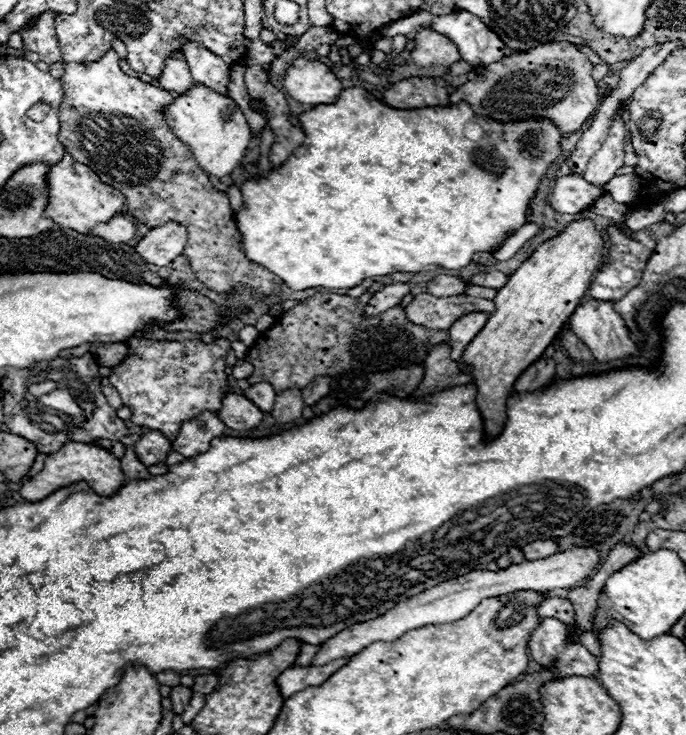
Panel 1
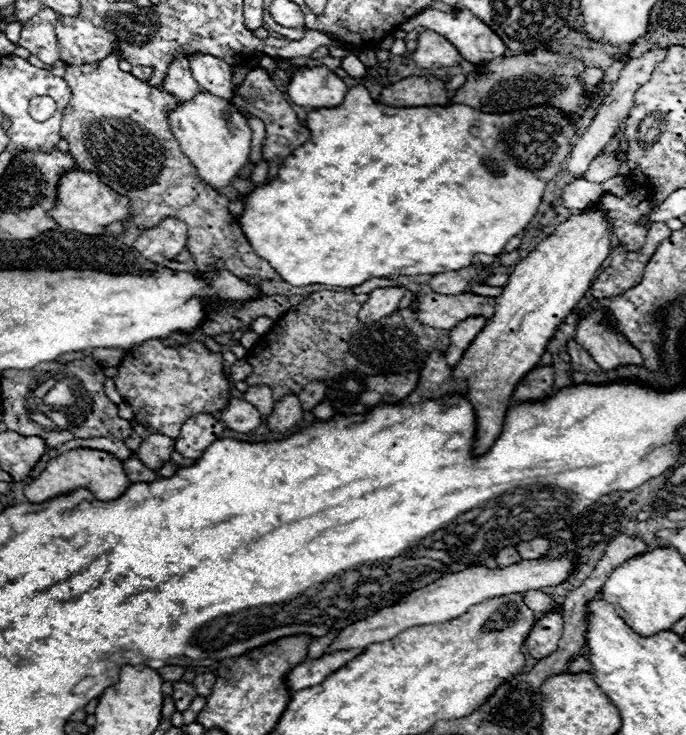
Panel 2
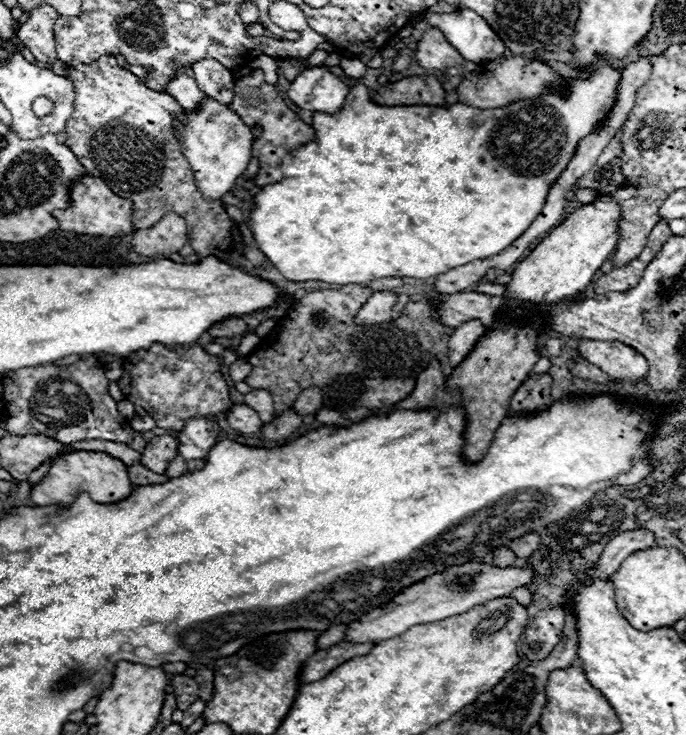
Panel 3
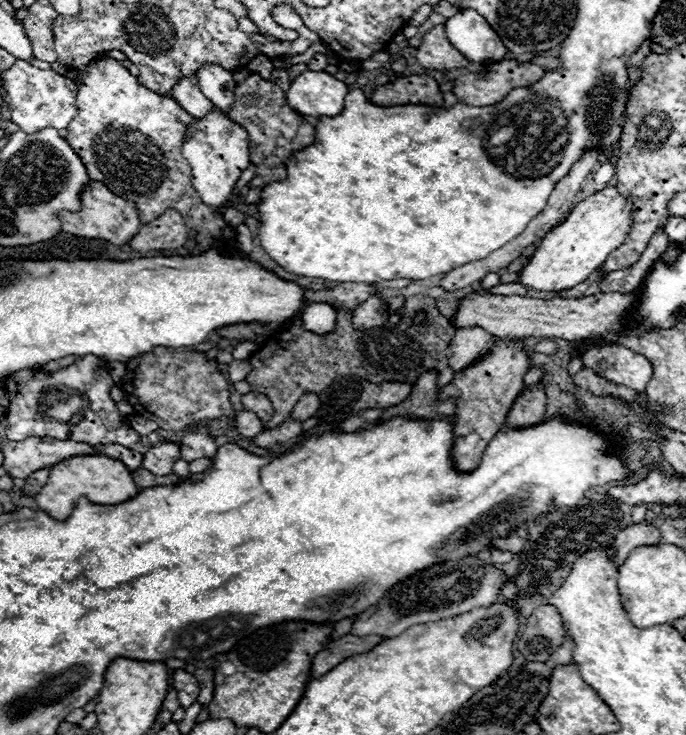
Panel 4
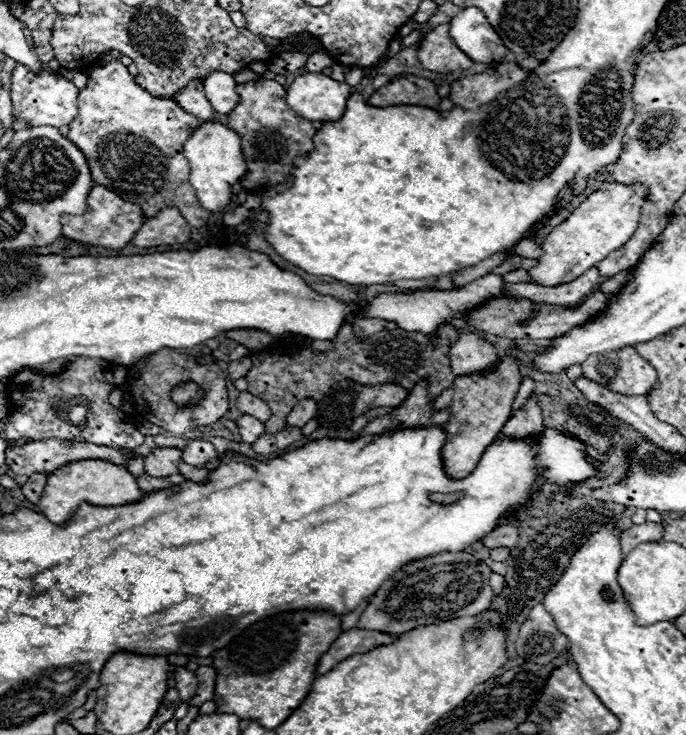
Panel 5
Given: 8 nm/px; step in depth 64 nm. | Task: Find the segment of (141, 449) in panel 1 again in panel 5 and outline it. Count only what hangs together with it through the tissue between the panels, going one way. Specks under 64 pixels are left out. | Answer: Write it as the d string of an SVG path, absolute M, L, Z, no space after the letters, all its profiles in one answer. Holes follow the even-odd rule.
M158 448L144 458L146 474L154 478L166 478L178 474L180 462L182 462L182 450L178 448Z

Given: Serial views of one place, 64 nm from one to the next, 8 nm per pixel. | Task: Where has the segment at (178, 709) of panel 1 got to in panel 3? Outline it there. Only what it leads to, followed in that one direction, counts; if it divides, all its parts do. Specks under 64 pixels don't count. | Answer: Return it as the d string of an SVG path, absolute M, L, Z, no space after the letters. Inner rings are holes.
M176 674L172 678L172 688L176 694L176 702L180 710L186 710L192 702L198 700L198 684L194 678L184 676L184 674Z

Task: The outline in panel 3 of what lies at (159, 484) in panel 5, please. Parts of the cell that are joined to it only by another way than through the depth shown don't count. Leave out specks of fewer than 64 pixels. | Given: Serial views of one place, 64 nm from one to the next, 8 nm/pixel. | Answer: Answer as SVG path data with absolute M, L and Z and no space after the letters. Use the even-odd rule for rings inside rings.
M142 464L128 466L128 474L130 474L130 480L132 480L134 486L150 486L150 484L158 484L158 482L166 482L168 480L166 474L156 476L154 472L148 472Z

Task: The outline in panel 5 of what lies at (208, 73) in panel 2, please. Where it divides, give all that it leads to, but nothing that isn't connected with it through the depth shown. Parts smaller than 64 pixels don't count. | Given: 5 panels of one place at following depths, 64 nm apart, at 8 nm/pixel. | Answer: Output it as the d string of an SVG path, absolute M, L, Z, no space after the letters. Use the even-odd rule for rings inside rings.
M212 72L208 78L204 78L202 86L204 86L204 94L208 96L212 108L218 114L226 116L238 104L236 82L234 82L234 76L232 74Z

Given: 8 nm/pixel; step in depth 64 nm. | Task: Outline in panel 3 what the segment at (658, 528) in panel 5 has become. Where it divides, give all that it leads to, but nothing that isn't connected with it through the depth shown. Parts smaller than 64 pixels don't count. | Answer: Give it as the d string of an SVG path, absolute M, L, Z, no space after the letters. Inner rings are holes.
M636 528L636 530L628 530L628 532L622 532L618 536L614 536L598 564L596 564L596 570L594 570L594 576L598 578L608 578L616 572L616 568L636 550L646 550L646 548L652 548L654 546L654 540L656 540L656 534L650 532L650 530L644 530L644 528Z

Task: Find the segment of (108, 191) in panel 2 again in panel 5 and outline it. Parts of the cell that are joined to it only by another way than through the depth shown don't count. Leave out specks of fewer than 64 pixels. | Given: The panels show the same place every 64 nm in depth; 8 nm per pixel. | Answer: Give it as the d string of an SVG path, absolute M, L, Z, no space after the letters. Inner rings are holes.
M94 186L92 194L96 194L96 196L92 196L94 200L88 200L92 210L88 210L82 216L64 214L60 218L62 234L76 242L82 242L82 244L106 246L108 250L122 250L132 240L132 236L140 230L140 226L144 224L144 214L140 212L140 206L136 206L132 202L124 202L120 196L116 196L114 192L108 192L102 186Z

